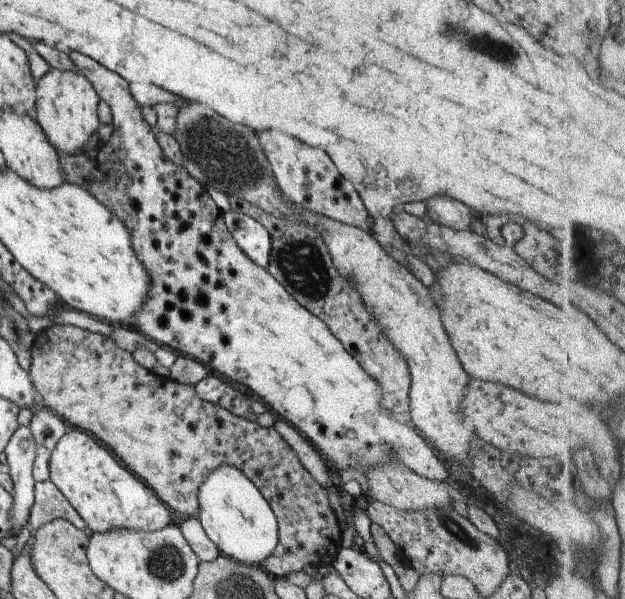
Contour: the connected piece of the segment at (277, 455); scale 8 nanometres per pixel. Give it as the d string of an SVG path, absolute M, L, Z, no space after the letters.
M55 325L47 327L44 330L37 333L34 343L30 346L32 363L28 371L40 405L48 408L51 412L55 413L61 420L69 421L71 425L80 427L81 430L91 431L93 437L103 441L105 445L109 445L109 449L117 455L117 459L121 463L125 463L129 471L133 471L136 477L143 479L150 489L155 493L155 496L168 508L173 509L178 516L187 515L189 518L196 517L199 512L199 499L198 492L201 485L207 479L208 474L213 472L217 467L227 465L239 469L258 489L263 498L269 503L271 510L274 512L278 522L278 537L280 538L276 551L264 562L261 567L266 569L271 575L275 575L275 578L283 578L288 574L299 572L305 565L311 565L313 567L320 567L335 560L337 553L341 549L340 543L340 526L338 525L336 516L333 514L331 507L329 506L329 495L327 490L323 489L321 485L312 479L309 473L303 468L298 456L292 452L290 446L284 442L279 436L279 433L271 427L269 429L261 427L255 421L249 421L247 418L241 418L233 416L229 411L219 408L209 402L203 402L197 395L196 390L191 385L184 385L170 378L159 376L155 372L141 367L137 361L133 358L131 352L127 352L122 348L119 348L114 343L111 337L106 337L97 333L90 333L83 329L78 329L73 325Z

